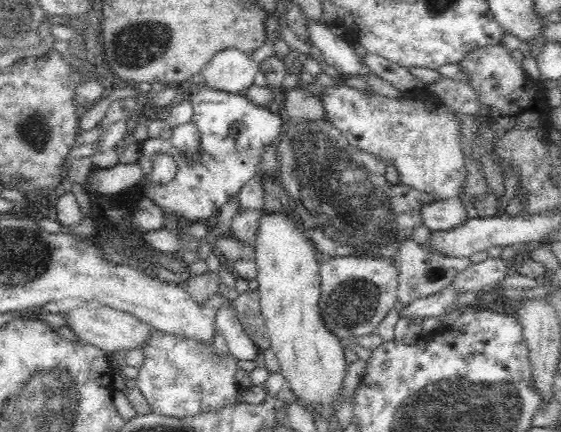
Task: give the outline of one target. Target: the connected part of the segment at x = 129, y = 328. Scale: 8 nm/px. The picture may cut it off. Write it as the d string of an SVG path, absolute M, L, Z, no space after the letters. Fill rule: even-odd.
M88 301L86 305L74 307L72 310L62 315L67 321L67 326L74 332L80 340L103 349L111 354L112 351L123 351L124 349L136 349L146 345L148 335L152 333L153 327L142 324L136 317L128 313L104 306L96 301Z

